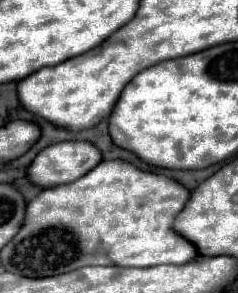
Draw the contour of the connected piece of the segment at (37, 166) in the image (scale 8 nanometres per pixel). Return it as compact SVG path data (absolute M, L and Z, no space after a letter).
M64 141L42 149L26 169L32 185L42 189L72 183L102 161L100 151L88 141Z

